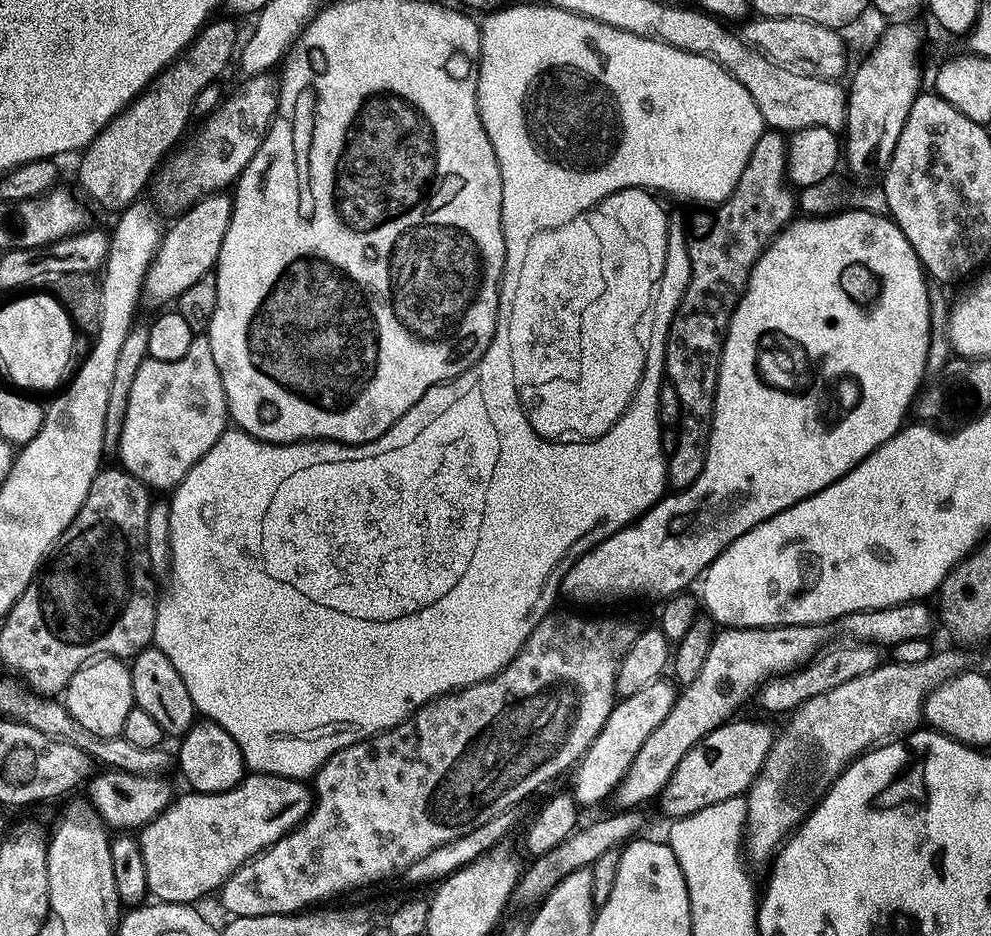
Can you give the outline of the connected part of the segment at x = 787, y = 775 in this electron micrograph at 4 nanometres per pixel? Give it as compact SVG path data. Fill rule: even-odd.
M959 647L944 648L933 651L922 662L880 662L876 668L860 677L851 678L840 686L817 694L808 701L802 702L790 712L788 725L779 729L772 741L770 754L756 776L755 782L746 793L748 817L744 823L744 843L749 861L771 861L784 841L799 828L800 823L812 812L813 808L828 789L843 773L852 761L857 760L869 748L883 744L893 738L899 738L913 730L919 729L924 714L924 700L944 680L965 671L964 656Z

